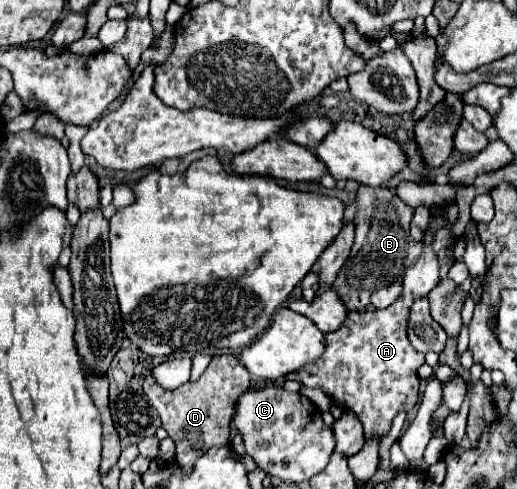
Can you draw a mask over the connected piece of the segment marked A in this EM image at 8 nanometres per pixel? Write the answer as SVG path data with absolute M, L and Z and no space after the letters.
M448 200L444 206L432 212L432 220L424 232L424 250L420 258L404 272L404 290L400 298L384 310L350 312L338 330L324 336L324 354L316 362L306 364L302 370L288 376L288 380L296 380L304 386L322 388L332 400L336 398L342 408L354 410L364 424L366 438L370 438L374 432L386 434L392 426L392 418L400 410L412 410L412 406L418 402L420 380L416 370L424 364L424 354L416 352L406 338L408 306L412 306L416 298L424 298L436 286L436 282L440 282L438 256L432 250L432 238L446 226L446 208L452 202L454 200Z

